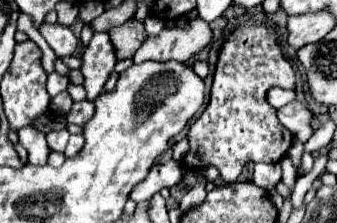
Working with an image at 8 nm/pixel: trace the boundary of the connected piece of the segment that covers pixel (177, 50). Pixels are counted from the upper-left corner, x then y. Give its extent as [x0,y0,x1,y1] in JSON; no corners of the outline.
[133,19,211,63]

